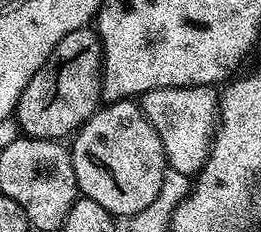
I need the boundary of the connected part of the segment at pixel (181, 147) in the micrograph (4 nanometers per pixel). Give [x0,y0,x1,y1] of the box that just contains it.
[139,85,219,178]

